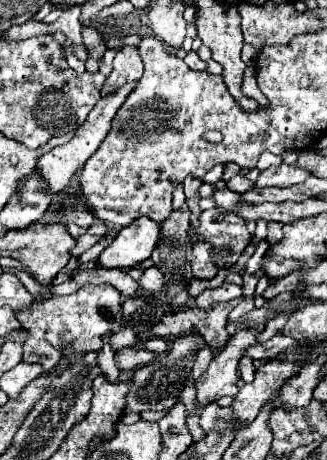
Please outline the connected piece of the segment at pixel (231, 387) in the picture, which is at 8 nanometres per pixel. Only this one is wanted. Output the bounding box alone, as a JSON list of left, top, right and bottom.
[194,330,256,414]

